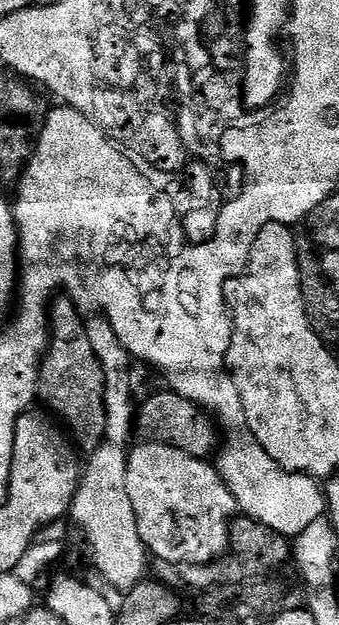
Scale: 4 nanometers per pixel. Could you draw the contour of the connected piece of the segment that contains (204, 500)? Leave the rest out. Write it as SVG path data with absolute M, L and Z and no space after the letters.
M155 442L131 447L129 459L147 460L146 468L128 468L127 488L139 536L151 557L167 560L169 564L200 565L211 564L227 555L230 522L239 515L240 509L213 463Z

